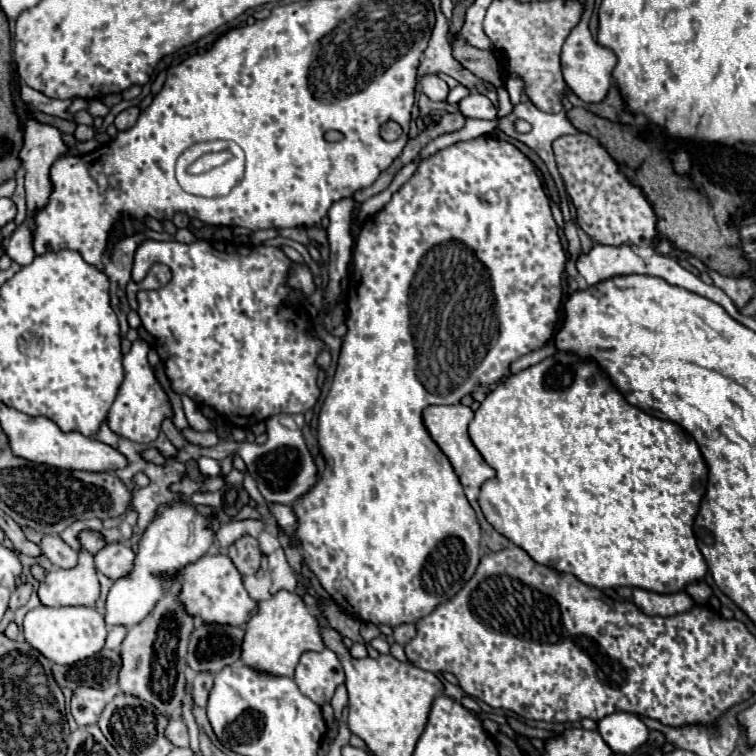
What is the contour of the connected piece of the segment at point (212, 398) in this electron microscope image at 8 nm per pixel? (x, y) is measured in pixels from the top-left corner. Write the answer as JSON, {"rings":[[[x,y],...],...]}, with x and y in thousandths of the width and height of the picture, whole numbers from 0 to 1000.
{"rings":[[[192,317],[184,323],[184,328],[179,331],[179,349],[176,349],[176,373],[187,373],[194,362],[194,357],[200,354],[200,347],[216,347],[226,354],[226,373],[210,384],[187,384],[181,386],[181,397],[184,406],[181,413],[189,423],[192,437],[208,450],[208,468],[213,471],[213,476],[218,479],[221,487],[221,497],[226,503],[226,511],[234,521],[247,521],[250,526],[255,526],[258,532],[269,532],[282,537],[290,548],[303,550],[306,556],[316,558],[319,566],[332,566],[335,561],[353,556],[356,550],[364,548],[393,548],[393,545],[406,545],[417,537],[417,532],[422,529],[422,511],[419,511],[419,492],[422,487],[417,484],[417,474],[419,468],[427,463],[427,450],[409,450],[409,415],[403,410],[390,410],[385,405],[374,405],[374,394],[382,389],[382,381],[377,378],[380,373],[380,362],[382,362],[382,349],[385,344],[369,331],[369,327],[361,327],[352,323],[341,325],[323,325],[321,336],[319,333],[287,333],[274,317],[258,317],[253,323],[242,323],[234,317],[226,320],[208,320],[208,317]]]}

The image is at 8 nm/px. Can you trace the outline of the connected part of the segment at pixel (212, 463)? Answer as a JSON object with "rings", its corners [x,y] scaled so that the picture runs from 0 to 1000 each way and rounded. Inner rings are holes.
{"rings":[[[263,606],[263,622],[269,630],[276,630],[276,632],[292,630],[292,614],[282,606]]]}

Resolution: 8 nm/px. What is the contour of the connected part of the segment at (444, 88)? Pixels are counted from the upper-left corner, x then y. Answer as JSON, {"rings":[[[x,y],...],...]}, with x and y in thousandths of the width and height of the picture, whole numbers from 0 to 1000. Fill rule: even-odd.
{"rings":[[[560,101],[557,103],[557,119],[575,135],[589,135],[594,124],[594,114],[581,101]]]}

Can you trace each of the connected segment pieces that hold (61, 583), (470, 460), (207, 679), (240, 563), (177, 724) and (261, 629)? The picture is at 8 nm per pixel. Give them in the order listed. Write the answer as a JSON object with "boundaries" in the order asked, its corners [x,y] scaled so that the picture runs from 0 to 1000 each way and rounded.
{"boundaries":[[[[104,730],[99,751],[73,751],[62,757],[52,775],[52,794],[60,802],[126,802],[131,767],[118,730]]],[[[602,534],[602,537],[567,537],[560,545],[560,556],[562,556],[562,563],[565,563],[570,579],[578,585],[578,590],[594,606],[594,611],[597,611],[597,616],[599,616],[599,622],[607,630],[612,643],[634,646],[642,635],[655,630],[655,622],[642,611],[636,598],[628,593],[628,587],[620,579],[618,563],[626,556],[626,542],[620,537],[612,537],[612,534]]],[[[263,889],[258,892],[258,897],[253,899],[253,921],[255,921],[255,931],[258,934],[271,934],[274,923],[276,923],[276,910],[282,907],[282,894],[274,889]]],[[[319,709],[311,720],[308,720],[308,743],[311,751],[321,754],[321,762],[327,759],[337,759],[345,749],[345,730],[343,730],[343,720],[337,712],[332,709]]],[[[226,952],[224,960],[218,963],[218,976],[229,984],[229,987],[250,987],[250,971],[247,971],[247,960],[242,952]]],[[[369,780],[356,794],[343,796],[340,812],[332,815],[332,820],[324,825],[324,847],[321,847],[319,870],[324,878],[340,886],[385,897],[398,862],[406,862],[406,860],[425,862],[427,857],[430,852],[425,844],[425,828],[422,828],[419,815],[414,815],[406,807],[398,788],[380,780]]]]}

